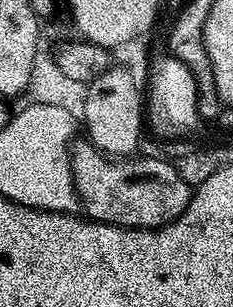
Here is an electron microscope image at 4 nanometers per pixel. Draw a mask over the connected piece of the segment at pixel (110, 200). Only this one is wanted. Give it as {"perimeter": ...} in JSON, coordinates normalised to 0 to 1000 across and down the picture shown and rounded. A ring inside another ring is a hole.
{"perimeter":[[[378,456],[335,459],[309,479],[296,518],[313,596],[330,616],[330,655],[369,713],[451,723],[464,736],[541,736],[549,749],[674,749],[734,730],[803,678],[820,609],[794,596],[738,524],[639,518],[609,508],[481,515],[438,502]]]}

